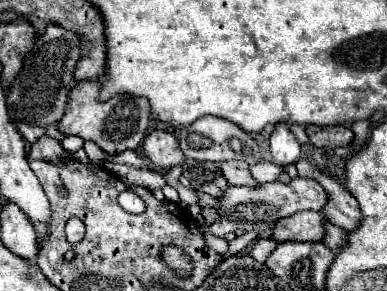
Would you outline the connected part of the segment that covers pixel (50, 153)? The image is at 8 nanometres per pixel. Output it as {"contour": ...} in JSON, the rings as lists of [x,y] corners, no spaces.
{"contour":[[[42,136],[38,138],[32,148],[30,148],[30,154],[28,154],[28,162],[32,160],[52,160],[52,162],[62,162],[70,158],[70,154],[50,136]]]}

